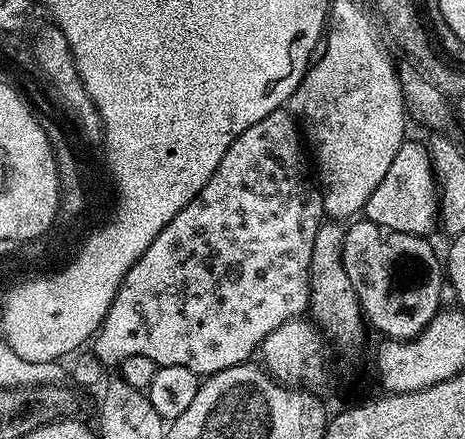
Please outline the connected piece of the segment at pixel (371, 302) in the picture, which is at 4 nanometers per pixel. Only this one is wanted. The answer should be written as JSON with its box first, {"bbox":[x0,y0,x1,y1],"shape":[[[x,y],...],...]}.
{"bbox":[340,218,443,341],"shape":[[[366,218],[352,221],[341,238],[340,258],[364,319],[392,341],[411,341],[441,308],[443,264],[422,235],[387,229]]]}

